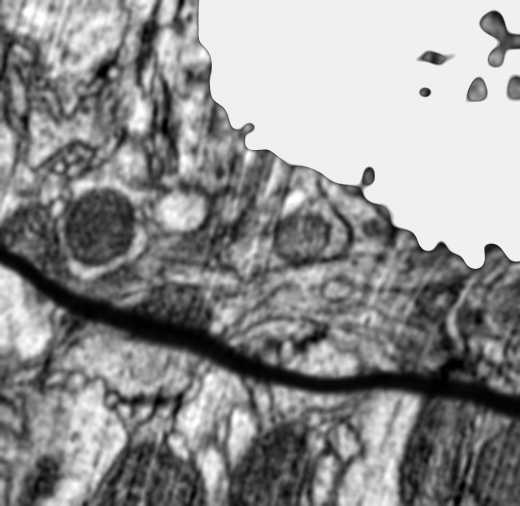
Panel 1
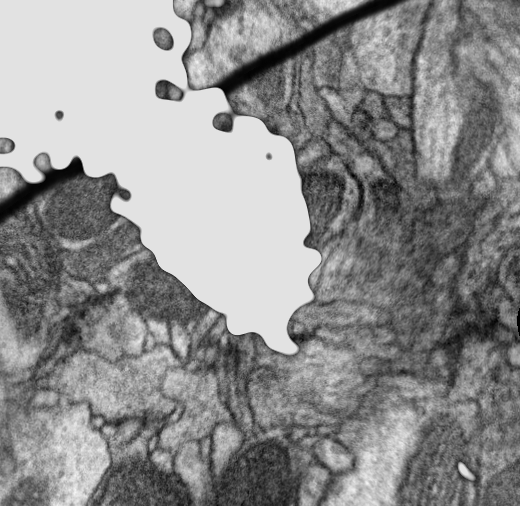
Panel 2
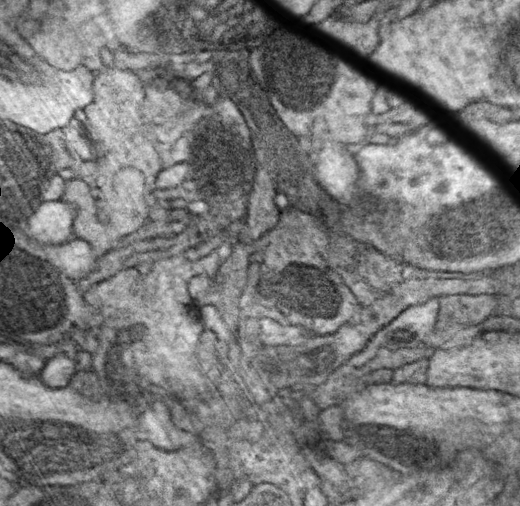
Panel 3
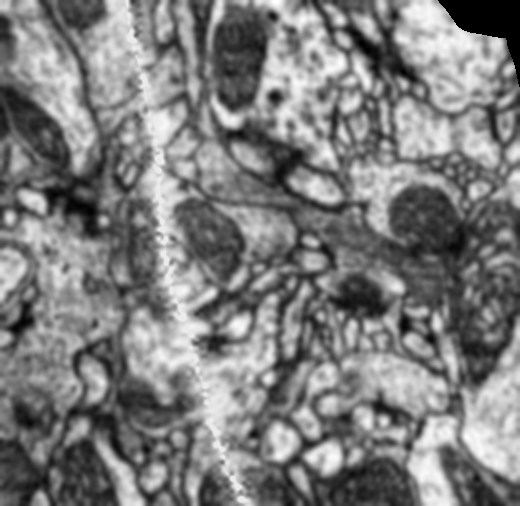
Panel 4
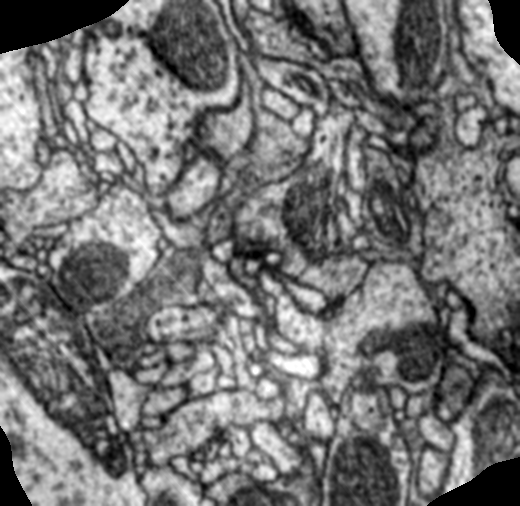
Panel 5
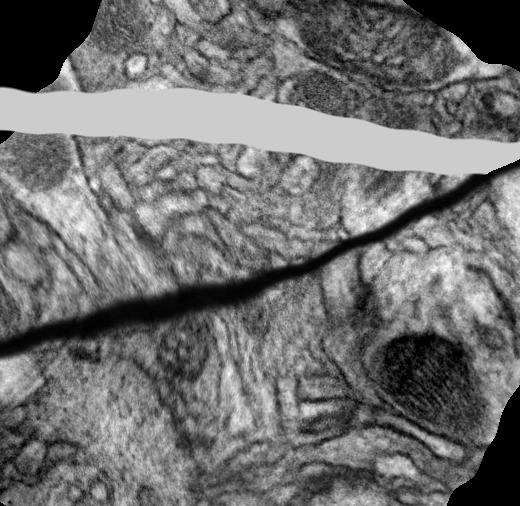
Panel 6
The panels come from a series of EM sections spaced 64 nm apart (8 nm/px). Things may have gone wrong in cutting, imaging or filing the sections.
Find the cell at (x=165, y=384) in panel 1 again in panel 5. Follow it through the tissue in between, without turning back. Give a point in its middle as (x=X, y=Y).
(x=195, y=423)

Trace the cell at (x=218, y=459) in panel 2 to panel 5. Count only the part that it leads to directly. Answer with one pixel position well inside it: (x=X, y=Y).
(x=318, y=422)

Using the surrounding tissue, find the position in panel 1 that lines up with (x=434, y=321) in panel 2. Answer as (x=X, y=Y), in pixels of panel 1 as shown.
(x=426, y=347)

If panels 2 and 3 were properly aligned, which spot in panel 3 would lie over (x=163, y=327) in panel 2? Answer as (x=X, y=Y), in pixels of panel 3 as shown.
(x=178, y=156)

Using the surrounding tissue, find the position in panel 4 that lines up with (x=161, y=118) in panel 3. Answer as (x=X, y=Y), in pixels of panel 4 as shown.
(x=401, y=349)

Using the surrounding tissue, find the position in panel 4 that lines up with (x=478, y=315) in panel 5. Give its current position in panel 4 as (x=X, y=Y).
(x=77, y=372)

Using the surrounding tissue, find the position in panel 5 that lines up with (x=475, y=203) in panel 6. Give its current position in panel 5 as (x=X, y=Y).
(x=57, y=141)

